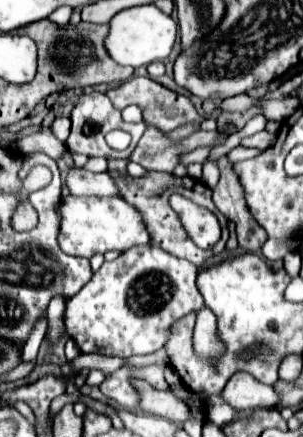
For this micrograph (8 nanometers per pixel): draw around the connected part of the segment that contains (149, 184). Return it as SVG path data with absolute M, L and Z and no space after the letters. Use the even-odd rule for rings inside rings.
M151 171L151 173L149 173L147 177L143 177L143 179L123 177L123 175L117 175L117 173L111 173L111 175L115 177L115 181L119 181L119 191L121 191L121 195L125 197L125 201L131 203L131 205L135 205L135 207L143 213L143 219L147 221L147 229L151 229L151 239L153 239L153 243L155 243L157 247L165 249L167 253L171 253L171 255L175 255L175 257L187 259L187 261L191 261L191 263L197 265L197 267L205 265L205 261L209 261L211 257L219 255L219 253L225 249L225 243L227 243L227 239L229 239L229 229L227 229L227 223L229 223L229 221L227 221L227 217L215 207L215 203L213 203L213 199L211 199L211 189L209 189L203 181L197 181L197 179L191 179L191 177L173 177L171 173L157 173L157 171ZM173 193L179 193L179 195L191 199L193 203L203 205L205 209L213 211L213 213L219 217L219 223L221 223L221 229L223 229L223 237L221 237L221 241L219 241L213 249L207 249L207 251L205 251L205 249L199 249L199 247L191 241L191 237L187 235L187 231L185 231L185 227L183 227L179 215L177 215L177 213L171 209L171 205L169 205L169 197L171 197Z

